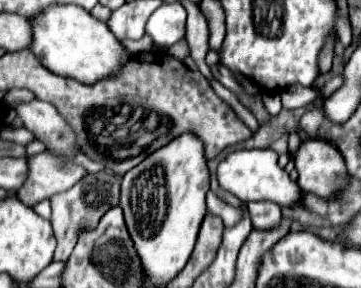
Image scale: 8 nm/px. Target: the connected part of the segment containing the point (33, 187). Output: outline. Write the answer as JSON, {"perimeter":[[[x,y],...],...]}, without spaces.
{"perimeter":[[[48,152],[28,158],[30,174],[26,184],[16,192],[26,206],[34,206],[42,200],[52,198],[54,194],[70,190],[80,182],[88,172],[76,164],[64,164],[58,158],[52,158]]]}

